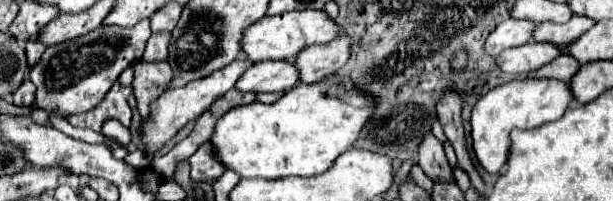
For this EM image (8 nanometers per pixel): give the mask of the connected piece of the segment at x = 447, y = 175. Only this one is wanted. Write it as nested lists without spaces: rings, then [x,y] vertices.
[[[432,133],[424,135],[418,155],[420,155],[418,165],[422,167],[422,171],[434,183],[438,183],[438,181],[454,181],[452,169],[450,169],[450,165],[446,161],[446,155],[444,155],[444,147]]]

